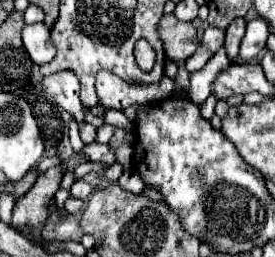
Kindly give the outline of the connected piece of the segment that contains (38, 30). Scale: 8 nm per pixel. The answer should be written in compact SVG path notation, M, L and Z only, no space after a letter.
M33 23L23 27L23 45L33 63L45 65L55 57L55 47L51 47L49 27L43 23Z

